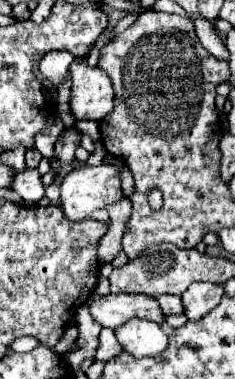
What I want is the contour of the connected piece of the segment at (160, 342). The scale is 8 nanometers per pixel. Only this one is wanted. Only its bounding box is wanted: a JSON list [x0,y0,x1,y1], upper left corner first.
[115,318,167,358]

